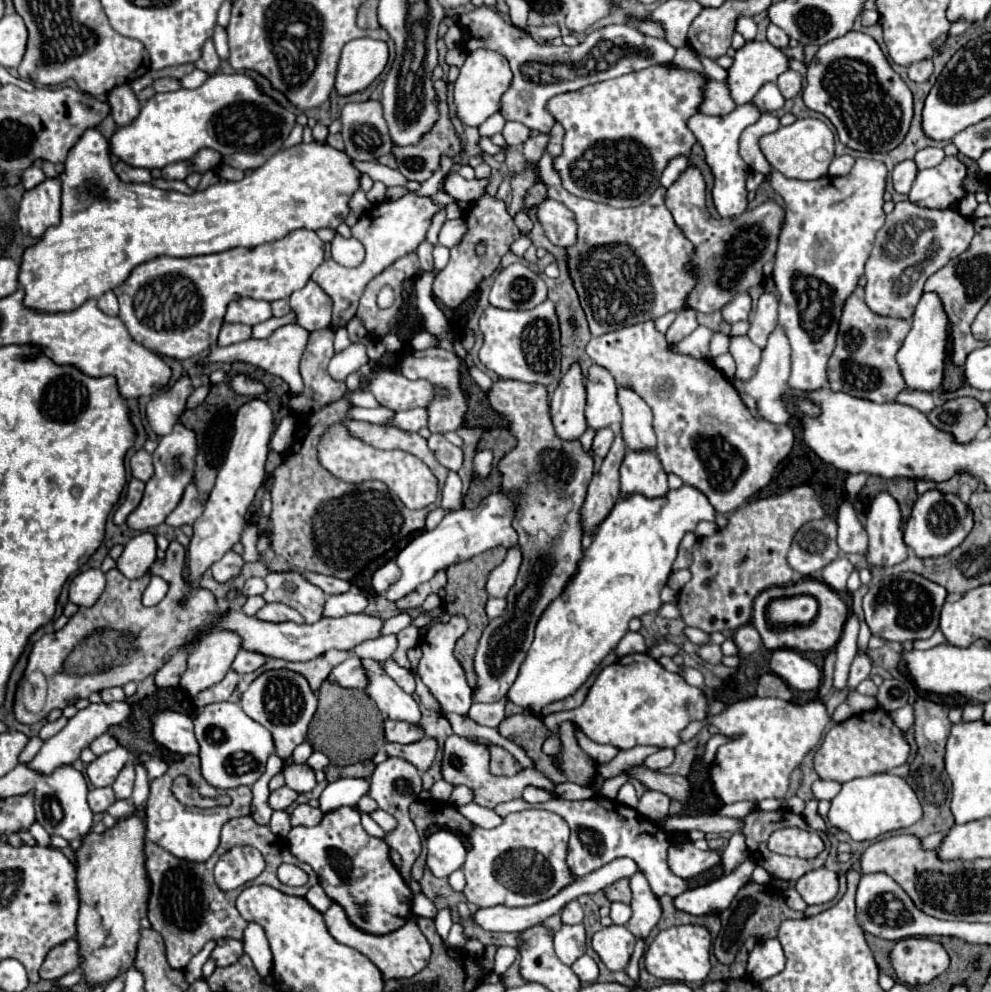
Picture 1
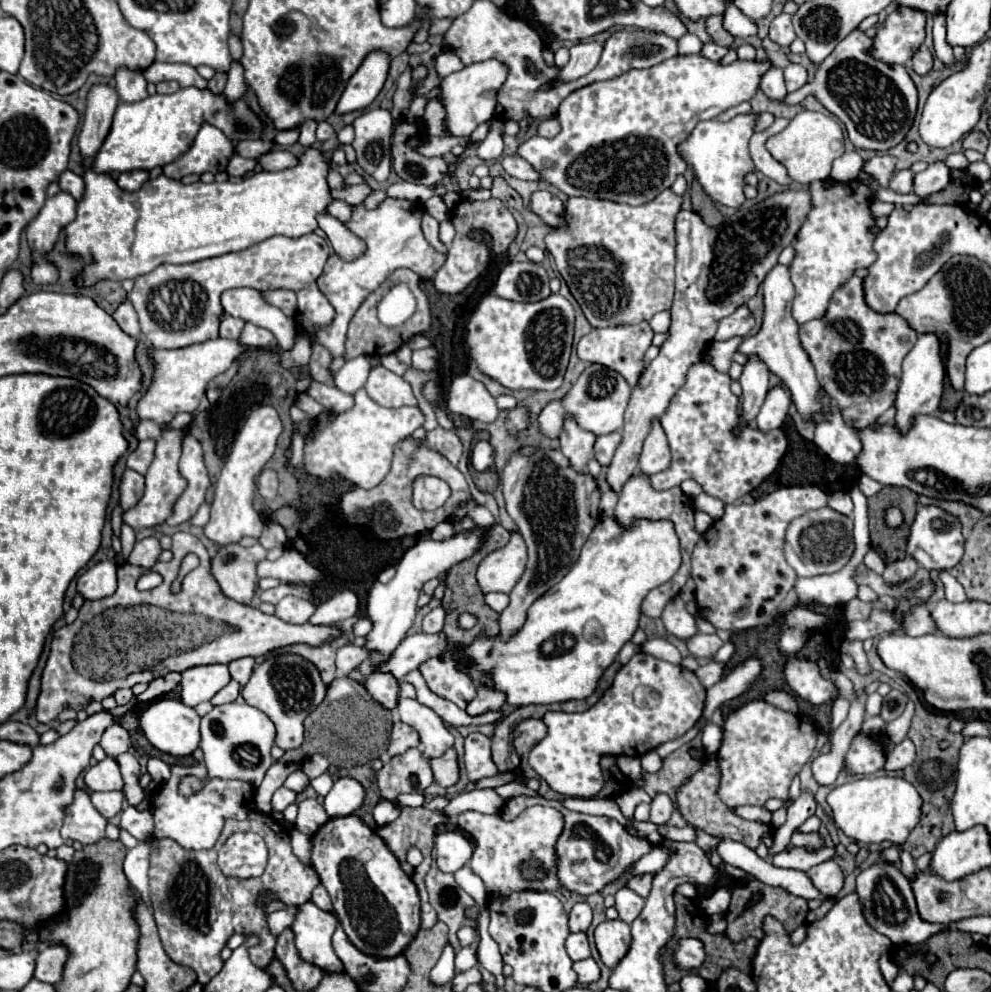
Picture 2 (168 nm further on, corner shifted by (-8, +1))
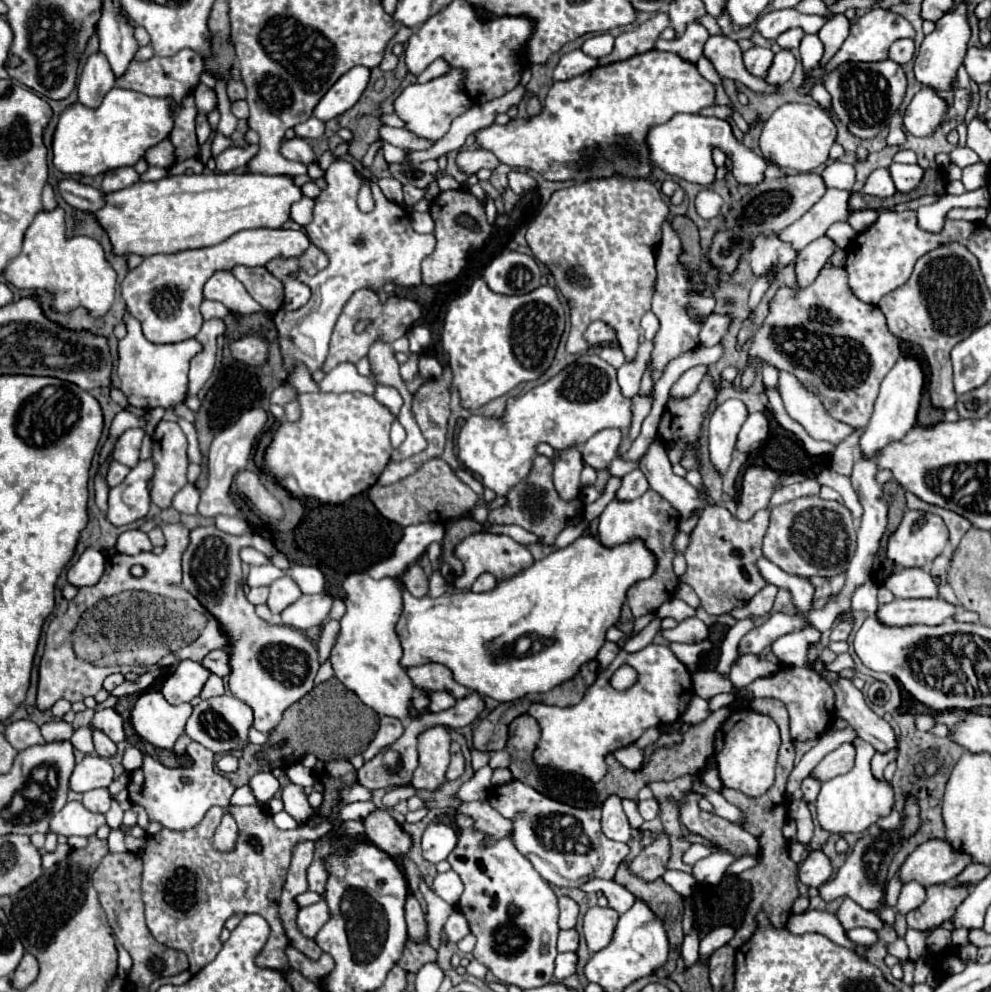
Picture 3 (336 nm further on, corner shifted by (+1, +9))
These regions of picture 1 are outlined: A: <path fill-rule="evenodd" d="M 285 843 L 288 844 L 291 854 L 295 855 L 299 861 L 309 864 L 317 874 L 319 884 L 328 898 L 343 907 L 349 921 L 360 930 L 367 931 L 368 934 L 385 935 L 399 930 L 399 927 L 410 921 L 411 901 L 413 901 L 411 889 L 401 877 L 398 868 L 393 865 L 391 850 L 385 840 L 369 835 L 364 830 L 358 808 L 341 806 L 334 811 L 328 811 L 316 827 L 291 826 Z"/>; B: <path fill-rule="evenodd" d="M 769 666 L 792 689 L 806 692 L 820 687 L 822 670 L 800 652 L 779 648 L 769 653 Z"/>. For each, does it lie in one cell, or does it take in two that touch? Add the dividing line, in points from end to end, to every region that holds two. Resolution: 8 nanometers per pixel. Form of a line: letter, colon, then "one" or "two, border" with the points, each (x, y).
A: one
B: one

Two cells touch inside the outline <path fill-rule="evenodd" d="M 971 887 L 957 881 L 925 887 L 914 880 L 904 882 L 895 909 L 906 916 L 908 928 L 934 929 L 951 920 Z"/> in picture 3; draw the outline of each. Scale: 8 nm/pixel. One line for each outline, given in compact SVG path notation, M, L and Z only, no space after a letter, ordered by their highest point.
M914 880L904 882L900 890L900 895L896 903L895 909L897 913L906 915L911 910L922 905L926 897L925 886Z
M957 881L925 887L926 897L922 905L905 915L908 928L934 929L951 920L969 891L971 887L959 884Z

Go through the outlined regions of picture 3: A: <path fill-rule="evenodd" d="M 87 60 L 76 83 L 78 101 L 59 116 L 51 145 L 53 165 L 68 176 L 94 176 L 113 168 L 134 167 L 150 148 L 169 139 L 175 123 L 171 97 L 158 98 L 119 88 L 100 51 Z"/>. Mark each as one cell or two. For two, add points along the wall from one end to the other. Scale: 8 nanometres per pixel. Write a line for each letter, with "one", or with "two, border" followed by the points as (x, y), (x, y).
A: two, border (115, 84), (103, 96), (101, 102), (95, 108), (86, 107), (76, 101)

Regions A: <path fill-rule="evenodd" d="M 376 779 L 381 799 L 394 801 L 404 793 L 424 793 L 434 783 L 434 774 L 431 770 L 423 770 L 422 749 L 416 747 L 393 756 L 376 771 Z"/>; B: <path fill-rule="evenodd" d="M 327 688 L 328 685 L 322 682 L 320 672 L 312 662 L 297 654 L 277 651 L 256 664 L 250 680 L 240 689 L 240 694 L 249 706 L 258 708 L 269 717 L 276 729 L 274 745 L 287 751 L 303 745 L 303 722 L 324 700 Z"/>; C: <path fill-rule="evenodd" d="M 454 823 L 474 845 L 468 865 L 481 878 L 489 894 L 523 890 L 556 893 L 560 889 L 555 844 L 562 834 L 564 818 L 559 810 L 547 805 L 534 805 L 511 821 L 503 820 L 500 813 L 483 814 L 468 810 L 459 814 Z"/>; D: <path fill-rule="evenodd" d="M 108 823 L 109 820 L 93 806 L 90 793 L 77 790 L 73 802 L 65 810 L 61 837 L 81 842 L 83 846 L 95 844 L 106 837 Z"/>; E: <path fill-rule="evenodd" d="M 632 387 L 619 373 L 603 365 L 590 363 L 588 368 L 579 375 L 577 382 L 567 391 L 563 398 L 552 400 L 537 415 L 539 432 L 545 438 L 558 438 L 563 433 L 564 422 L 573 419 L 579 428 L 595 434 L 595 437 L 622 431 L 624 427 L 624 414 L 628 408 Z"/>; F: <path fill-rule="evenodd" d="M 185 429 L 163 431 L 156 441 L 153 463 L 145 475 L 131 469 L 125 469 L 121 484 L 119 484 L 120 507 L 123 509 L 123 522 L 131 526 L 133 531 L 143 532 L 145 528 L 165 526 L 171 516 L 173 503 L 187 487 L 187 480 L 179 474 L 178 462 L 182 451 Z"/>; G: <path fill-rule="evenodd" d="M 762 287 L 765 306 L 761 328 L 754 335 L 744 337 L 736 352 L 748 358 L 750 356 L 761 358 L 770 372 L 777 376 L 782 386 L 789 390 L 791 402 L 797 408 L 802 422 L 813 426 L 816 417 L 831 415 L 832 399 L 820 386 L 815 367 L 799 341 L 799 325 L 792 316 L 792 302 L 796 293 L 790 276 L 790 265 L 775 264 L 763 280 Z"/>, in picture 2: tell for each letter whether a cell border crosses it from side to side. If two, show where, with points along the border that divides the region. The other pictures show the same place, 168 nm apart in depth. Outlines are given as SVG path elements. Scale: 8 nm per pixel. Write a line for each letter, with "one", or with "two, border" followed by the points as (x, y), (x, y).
A: one
B: one
C: one
D: one
E: one
F: two, border (144, 475), (142, 495), (134, 505), (123, 511)
G: one

